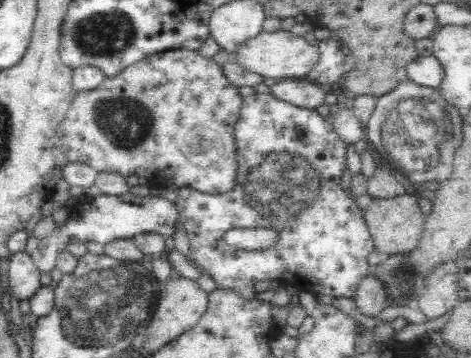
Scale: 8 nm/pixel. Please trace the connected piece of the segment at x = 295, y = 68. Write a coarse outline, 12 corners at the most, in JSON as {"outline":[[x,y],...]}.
{"outline":[[289,30],[262,31],[232,65],[278,81],[305,79],[319,46]]}

